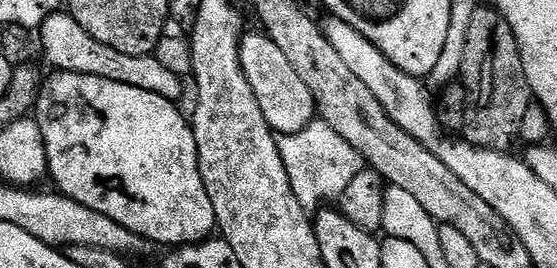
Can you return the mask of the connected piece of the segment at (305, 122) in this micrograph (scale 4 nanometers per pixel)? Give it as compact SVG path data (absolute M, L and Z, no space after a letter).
M265 33L259 35L244 34L239 41L239 60L241 69L249 83L249 89L257 97L257 105L265 117L265 121L273 132L279 135L292 135L316 122L317 108L313 101L313 93L305 86L305 81L297 77L293 65L285 58L285 53L273 45L273 41Z

